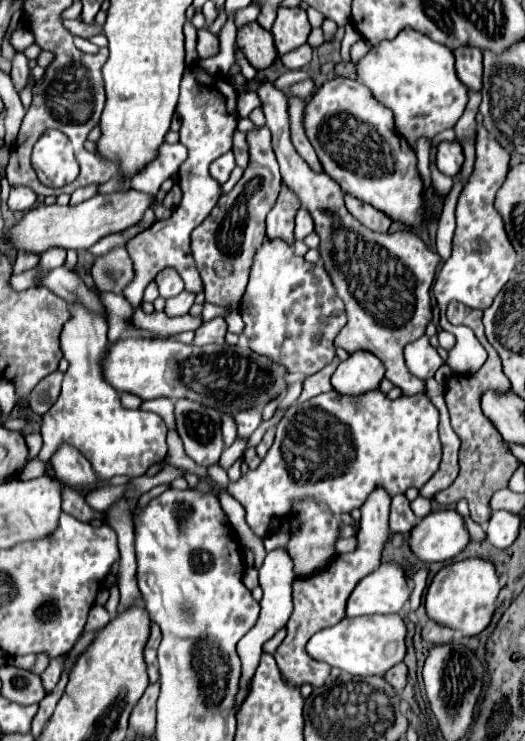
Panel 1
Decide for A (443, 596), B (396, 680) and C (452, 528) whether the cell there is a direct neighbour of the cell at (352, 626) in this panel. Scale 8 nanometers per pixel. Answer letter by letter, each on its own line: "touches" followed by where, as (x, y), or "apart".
A: apart
B: touches (392, 667)
C: apart

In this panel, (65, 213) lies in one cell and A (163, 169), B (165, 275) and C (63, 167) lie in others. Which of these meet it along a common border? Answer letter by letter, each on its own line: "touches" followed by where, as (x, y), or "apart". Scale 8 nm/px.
A: touches (142, 191)
B: apart
C: apart

